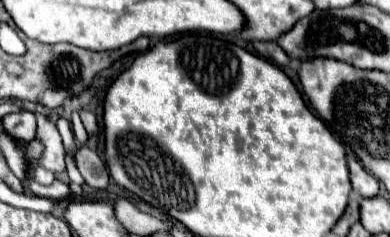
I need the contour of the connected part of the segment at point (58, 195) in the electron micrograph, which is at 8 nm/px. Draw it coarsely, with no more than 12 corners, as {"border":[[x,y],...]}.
{"border":[[28,177],[28,187],[42,198],[67,200],[72,195],[66,181],[56,179],[50,187]]}

